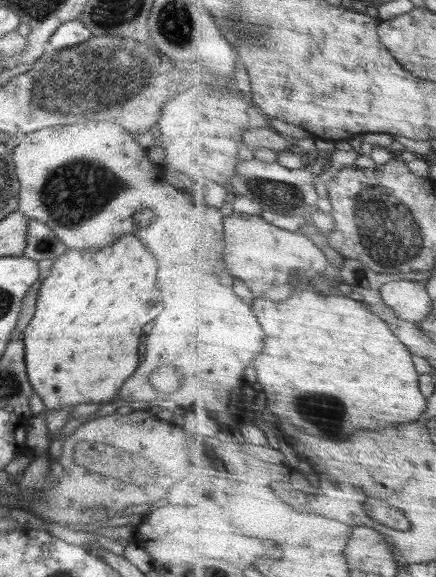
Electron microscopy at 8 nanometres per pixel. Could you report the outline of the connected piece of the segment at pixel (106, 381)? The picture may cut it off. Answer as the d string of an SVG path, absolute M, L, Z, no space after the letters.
M122 235L101 250L68 249L53 263L40 285L34 318L21 336L28 380L46 408L60 410L80 403L108 403L118 394L124 380L138 368L138 338L144 326L162 310L156 272L158 262L154 254L136 235Z

